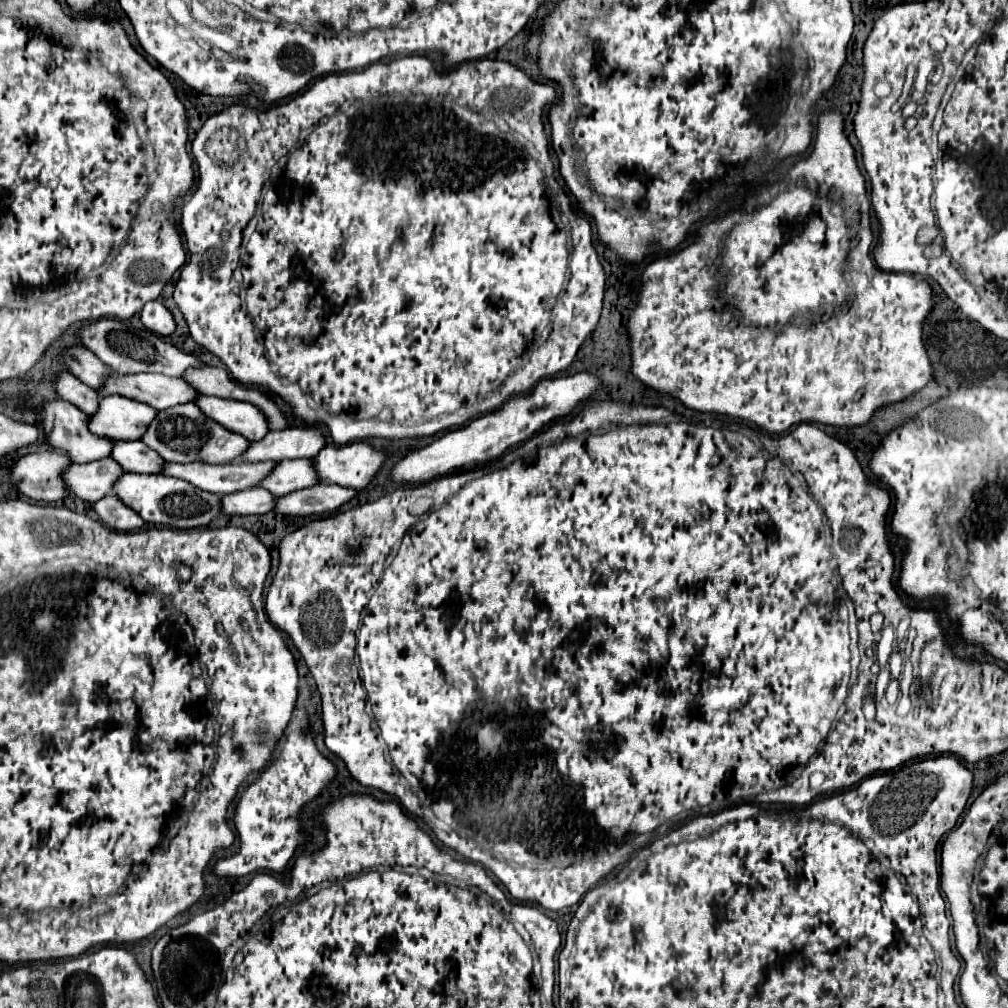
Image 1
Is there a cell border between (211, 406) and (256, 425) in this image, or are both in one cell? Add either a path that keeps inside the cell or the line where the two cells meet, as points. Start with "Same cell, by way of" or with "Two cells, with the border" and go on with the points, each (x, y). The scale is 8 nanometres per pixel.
Same cell, by way of (256, 424)

